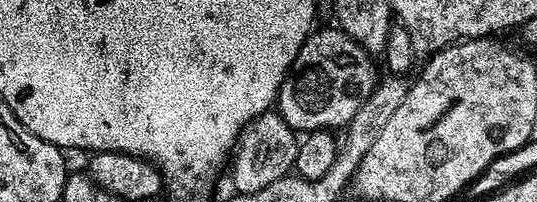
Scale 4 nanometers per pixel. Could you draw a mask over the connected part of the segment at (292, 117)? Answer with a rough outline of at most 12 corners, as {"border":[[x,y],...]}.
{"border":[[316,27],[279,88],[297,134],[346,129],[373,94],[372,53]]}

